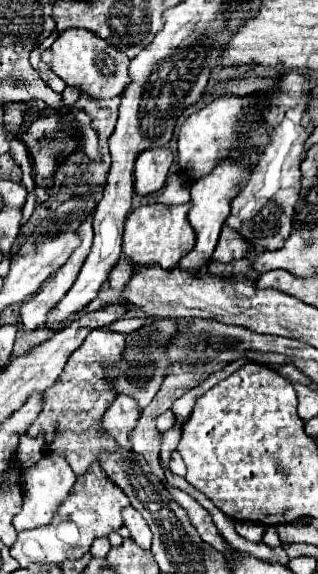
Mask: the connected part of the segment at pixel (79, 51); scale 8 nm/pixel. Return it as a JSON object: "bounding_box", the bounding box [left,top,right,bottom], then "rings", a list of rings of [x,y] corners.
{"bounding_box":[41,28,131,100],"rings":[[[83,28],[65,30],[41,58],[59,78],[63,78],[67,86],[79,88],[81,94],[89,96],[91,100],[115,98],[131,82],[129,58],[123,52],[115,50],[105,40],[101,40],[99,36],[95,36],[93,32],[83,30]]]}

